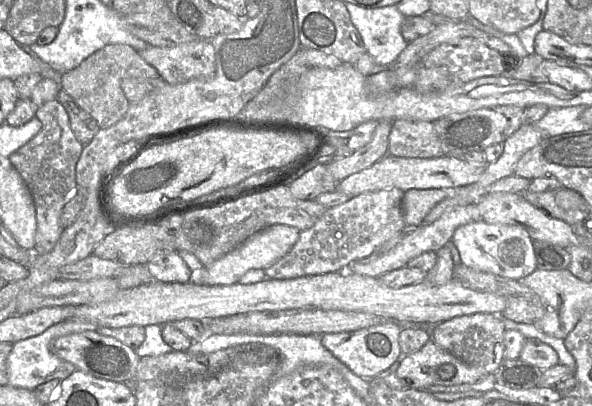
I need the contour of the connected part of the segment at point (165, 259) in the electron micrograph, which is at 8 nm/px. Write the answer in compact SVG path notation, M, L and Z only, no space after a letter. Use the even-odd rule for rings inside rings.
M177 251L160 253L151 258L147 265L153 280L187 283L192 278L192 271Z

